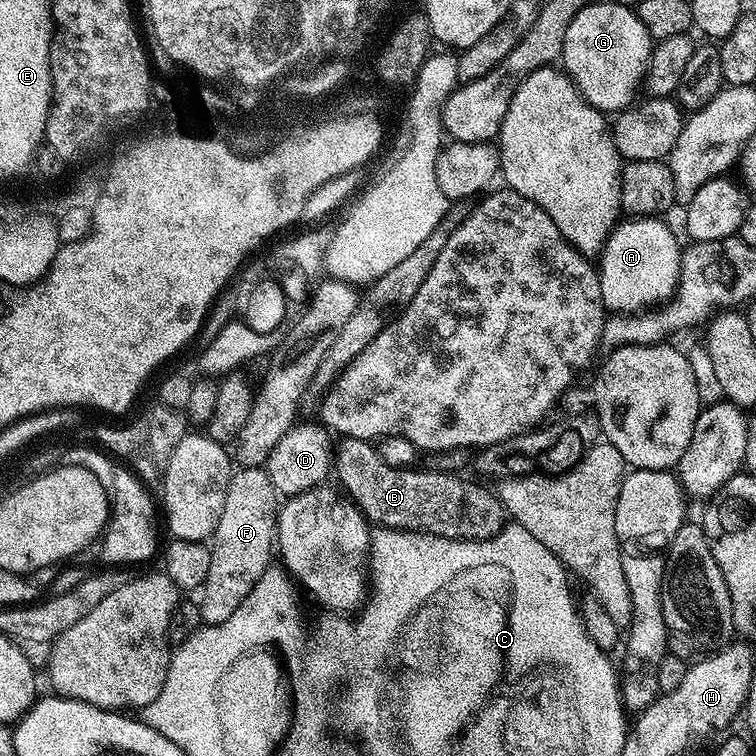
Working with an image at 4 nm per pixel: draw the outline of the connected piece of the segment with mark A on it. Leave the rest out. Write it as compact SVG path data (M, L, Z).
M628 218L613 228L607 243L604 244L604 251L598 256L598 271L605 309L618 314L632 314L671 297L680 279L682 244L676 241L675 234L663 224L664 222L660 218Z

